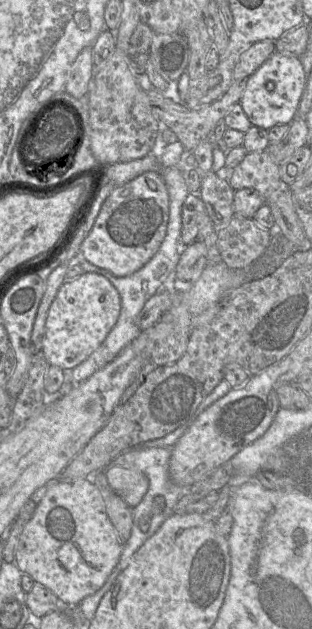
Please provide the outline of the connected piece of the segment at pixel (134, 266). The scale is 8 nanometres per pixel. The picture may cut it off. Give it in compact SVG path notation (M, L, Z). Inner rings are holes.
M145 172L130 182L115 187L103 203L88 236L81 245L81 255L90 263L108 270L117 277L129 276L140 270L157 253L167 231L169 193L160 172Z

